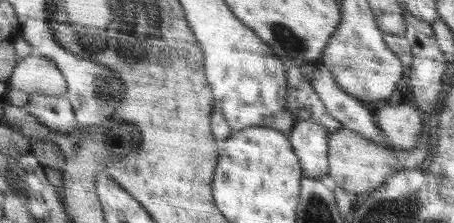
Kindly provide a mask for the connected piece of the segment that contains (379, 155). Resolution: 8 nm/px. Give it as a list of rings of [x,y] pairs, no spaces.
[[[341,128],[337,132],[330,133],[327,141],[328,176],[332,186],[341,187],[355,195],[372,193],[388,179],[392,172],[421,165],[427,158],[430,147],[426,138],[421,136],[411,151],[391,152],[361,137],[358,132]]]

